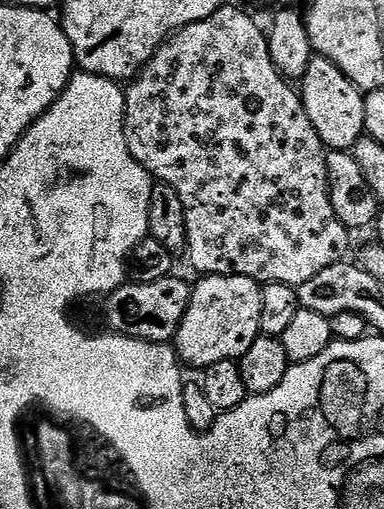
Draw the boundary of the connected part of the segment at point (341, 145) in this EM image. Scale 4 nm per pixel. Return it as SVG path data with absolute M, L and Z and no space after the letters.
M313 57L303 79L299 80L298 90L304 100L306 117L310 117L314 133L318 133L328 151L351 151L359 139L365 138L365 92L354 86L350 77L346 77L346 73L338 69L338 65L328 59Z

